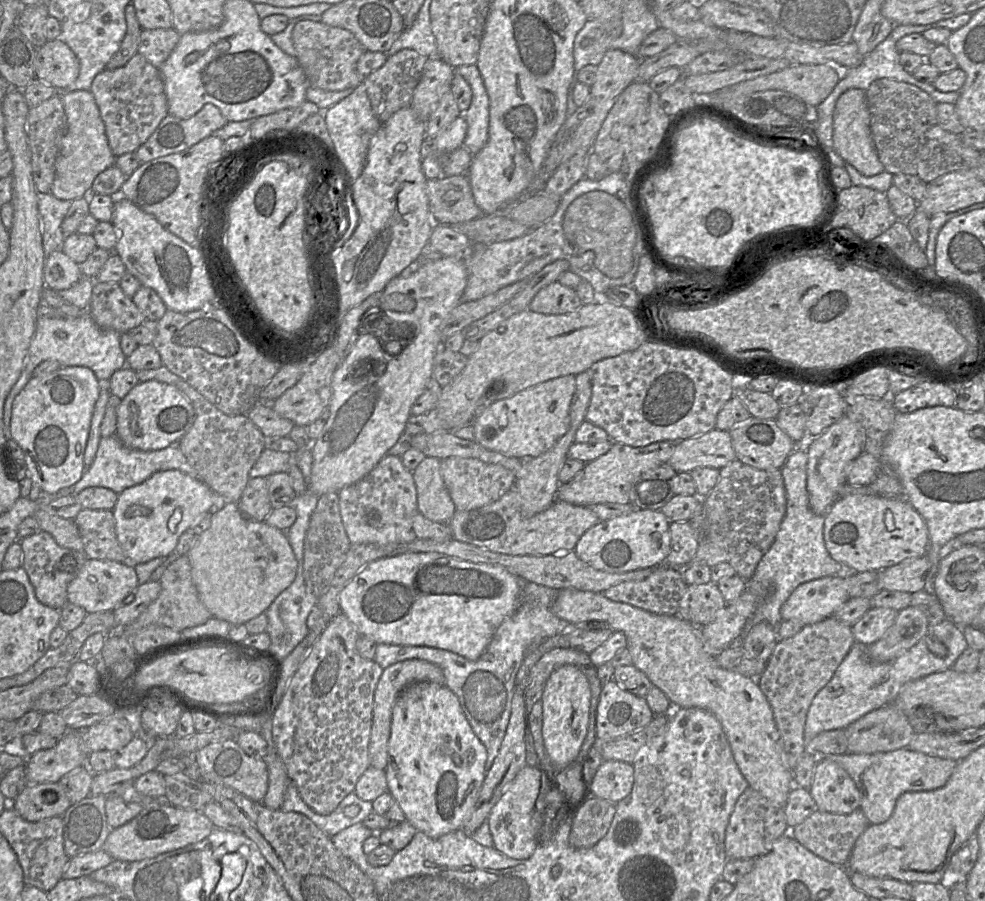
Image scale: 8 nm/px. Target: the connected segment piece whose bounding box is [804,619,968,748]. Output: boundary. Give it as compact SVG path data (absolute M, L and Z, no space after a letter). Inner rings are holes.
M945 619L930 628L929 632L947 647L945 657L937 657L931 653L924 636L894 660L878 663L869 658L867 645L855 641L831 680L816 694L809 707L804 727L804 741L807 748L819 733L845 729L863 715L892 704L906 683L952 668L957 658L968 647L962 627Z

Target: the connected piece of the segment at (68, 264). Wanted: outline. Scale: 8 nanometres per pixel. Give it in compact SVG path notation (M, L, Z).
M61 249L47 256L44 264L44 283L55 291L66 290L82 277L79 265L70 259Z

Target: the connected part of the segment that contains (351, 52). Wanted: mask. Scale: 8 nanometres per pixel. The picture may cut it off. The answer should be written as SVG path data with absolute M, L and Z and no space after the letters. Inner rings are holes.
M321 21L298 22L292 31L296 59L303 69L309 87L325 91L355 89L366 77L357 72L357 61L367 51L348 30L324 24Z

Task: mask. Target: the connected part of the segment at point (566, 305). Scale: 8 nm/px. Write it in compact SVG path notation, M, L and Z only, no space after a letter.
M554 281L536 293L528 309L546 315L558 315L574 312L581 305L575 289Z

